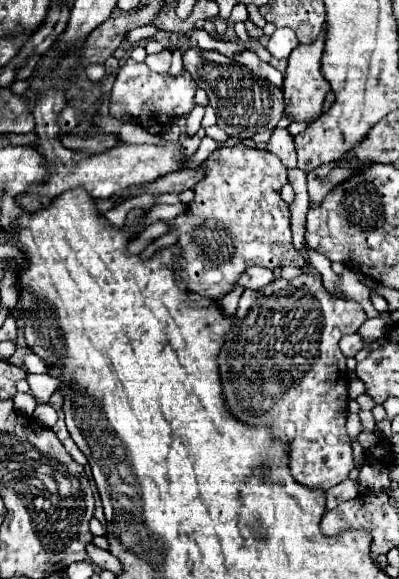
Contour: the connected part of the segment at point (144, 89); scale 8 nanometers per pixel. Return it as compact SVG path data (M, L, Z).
M127 59L125 65L119 69L113 91L111 91L111 115L115 119L121 119L123 115L133 117L141 127L145 127L149 133L159 133L163 125L171 123L175 117L189 113L195 103L197 85L189 77L187 71L181 71L179 75L169 73L153 73L145 63L137 63L133 59Z

